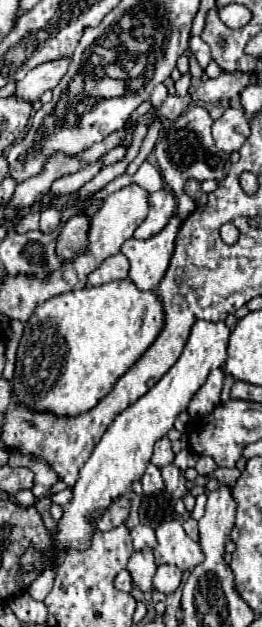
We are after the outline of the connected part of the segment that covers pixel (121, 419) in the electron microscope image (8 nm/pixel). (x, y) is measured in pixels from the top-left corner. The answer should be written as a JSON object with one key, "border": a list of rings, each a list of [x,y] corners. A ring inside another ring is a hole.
{"border":[[[198,320],[192,326],[190,338],[188,338],[178,362],[138,402],[134,402],[124,412],[120,412],[114,418],[114,422],[108,426],[108,430],[104,432],[102,440],[94,446],[90,458],[80,468],[80,476],[76,480],[76,484],[72,486],[70,502],[62,506],[62,518],[56,522],[56,528],[50,534],[50,548],[46,552],[40,552],[34,546],[26,548],[26,552],[20,556],[20,564],[18,564],[20,574],[30,572],[30,570],[44,572],[48,568],[58,568],[60,558],[66,552],[90,548],[90,540],[96,532],[96,520],[100,518],[100,514],[116,498],[128,494],[134,480],[142,478],[142,472],[146,470],[146,464],[152,458],[154,444],[162,436],[168,434],[168,430],[174,426],[174,420],[178,418],[178,414],[182,410],[186,410],[192,396],[206,382],[210,370],[222,368],[226,364],[228,336],[230,336],[230,330],[226,328],[224,322]]]}

